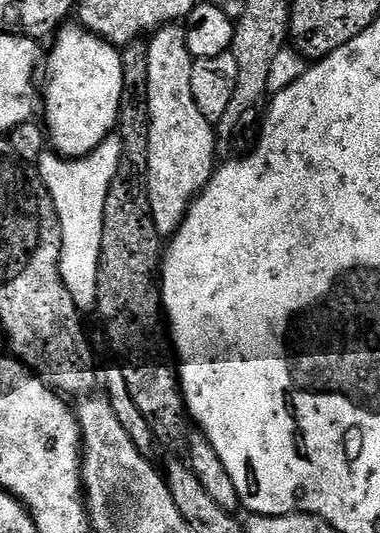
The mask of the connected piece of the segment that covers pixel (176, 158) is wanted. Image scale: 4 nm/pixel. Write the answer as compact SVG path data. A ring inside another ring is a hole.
M159 29L153 32L148 42L149 51L145 54L143 66L149 97L145 181L149 184L149 203L155 228L162 236L172 236L181 227L194 198L213 179L215 163L219 158L217 135L214 123L199 112L199 104L195 104L195 96L191 92L191 68L195 59L187 48L184 29Z

